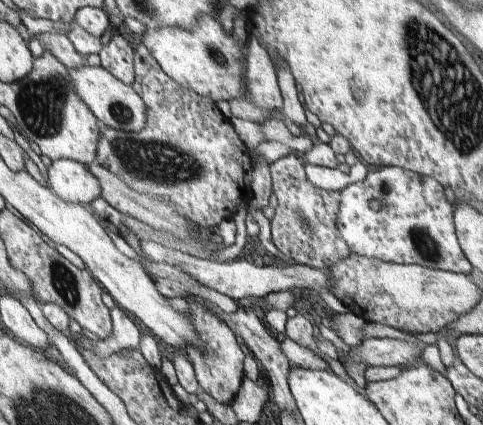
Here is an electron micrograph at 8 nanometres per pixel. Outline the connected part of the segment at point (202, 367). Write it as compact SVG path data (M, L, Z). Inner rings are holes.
M198 296L195 297L194 302L188 302L192 310L192 314L188 315L199 331L201 345L198 348L188 345L185 348L187 358L192 362L201 391L206 391L220 403L230 405L235 400L236 394L239 393L245 378L243 363L246 354L242 351L239 339L232 333L232 330L223 321L220 321L219 317L204 308Z

